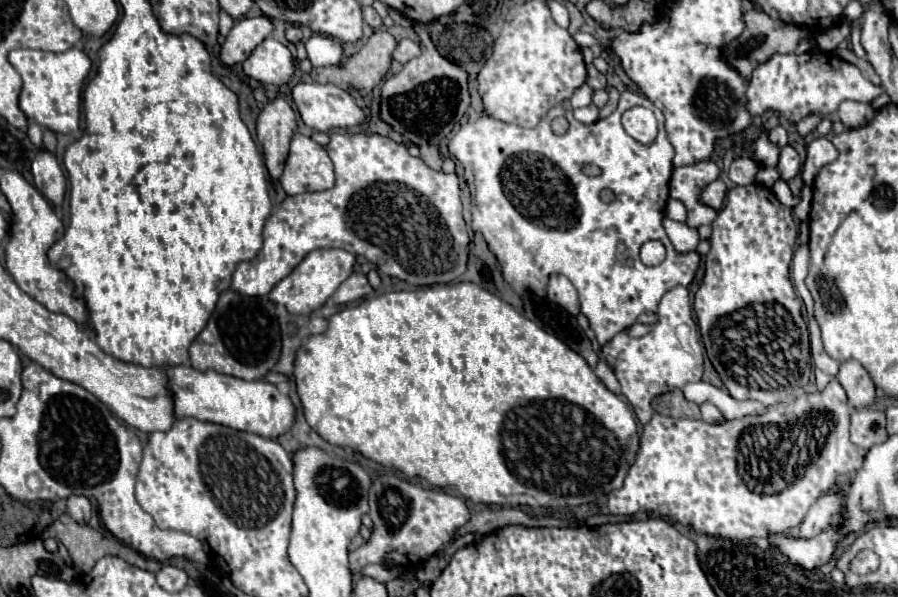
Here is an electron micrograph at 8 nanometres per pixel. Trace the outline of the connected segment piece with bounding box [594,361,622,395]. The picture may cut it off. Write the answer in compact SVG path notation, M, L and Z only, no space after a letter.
M600 361L598 365L596 365L596 369L594 369L594 373L598 375L598 379L612 391L612 393L616 393L616 395L620 395L622 391L620 391L620 383L616 381L616 377L614 377L614 373L612 373L612 369L604 363L604 361Z

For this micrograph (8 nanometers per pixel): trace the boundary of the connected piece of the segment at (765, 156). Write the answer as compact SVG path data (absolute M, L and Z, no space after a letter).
M760 135L760 139L752 147L754 147L754 157L758 159L758 165L762 165L762 167L776 167L780 149L776 145L772 145L766 135Z

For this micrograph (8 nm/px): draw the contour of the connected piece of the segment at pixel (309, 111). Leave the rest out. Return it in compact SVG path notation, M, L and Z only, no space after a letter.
M298 83L292 89L292 99L302 121L314 131L328 133L334 127L352 127L364 121L364 111L336 85Z

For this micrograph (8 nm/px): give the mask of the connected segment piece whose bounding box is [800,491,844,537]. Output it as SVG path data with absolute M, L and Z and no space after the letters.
M830 491L824 493L808 511L806 519L800 525L800 537L814 537L818 535L822 529L826 529L830 525L830 519L840 513L842 509L842 501L844 497L840 495L840 491Z

